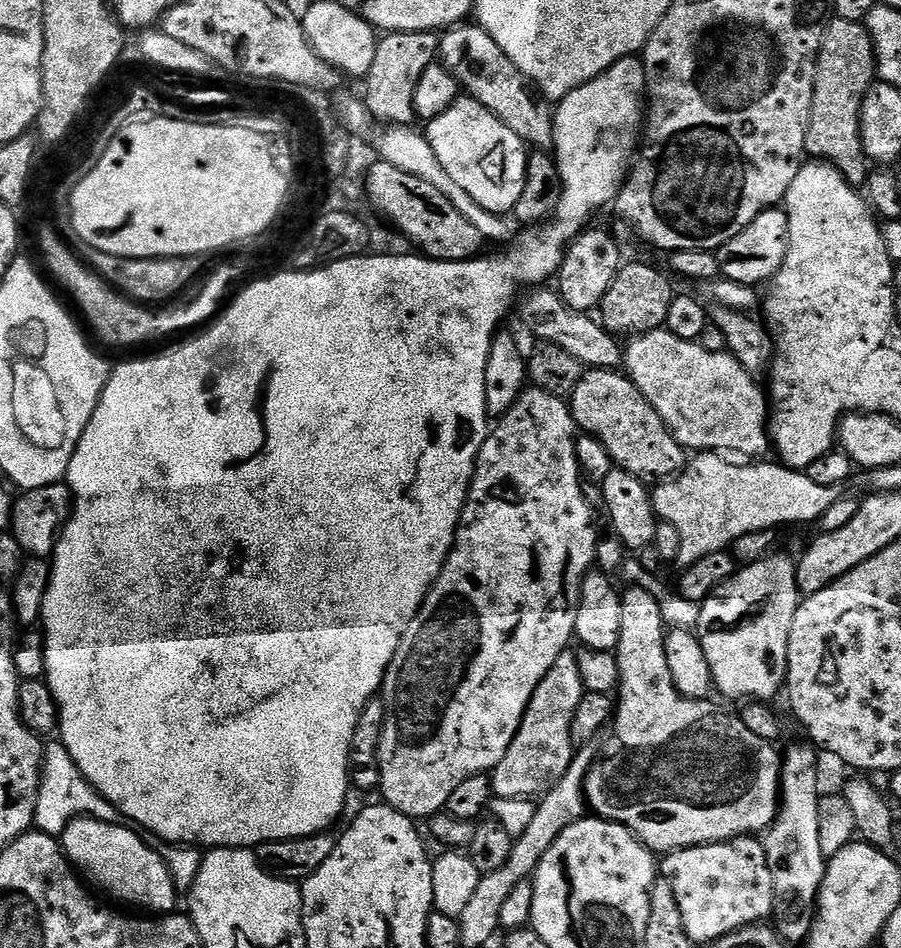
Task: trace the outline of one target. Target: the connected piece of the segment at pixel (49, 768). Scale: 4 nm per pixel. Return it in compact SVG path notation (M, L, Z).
M49 743L44 750L44 766L40 773L40 789L36 799L35 827L49 836L59 837L70 821L82 816L91 816L93 820L107 824L121 823L120 812L96 791L96 787L84 777L82 770L78 770L64 743L55 743Z

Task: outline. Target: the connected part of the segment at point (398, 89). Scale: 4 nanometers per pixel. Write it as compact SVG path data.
M393 32L385 35L374 50L374 66L366 77L368 96L366 103L373 121L381 125L411 125L417 119L416 87L422 74L437 63L440 55L440 36L436 32Z

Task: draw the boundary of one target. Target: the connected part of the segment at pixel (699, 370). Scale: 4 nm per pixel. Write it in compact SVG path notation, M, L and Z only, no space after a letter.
M657 330L654 332L642 332L633 335L627 341L626 347L623 349L624 363L627 375L638 386L638 390L650 402L650 406L654 406L654 410L664 419L664 425L667 426L672 437L678 441L686 450L695 450L697 453L714 452L717 454L732 454L728 452L737 452L740 458L760 458L764 451L770 448L770 408L766 403L766 392L763 387L760 388L755 384L753 373L746 371L736 359L727 351L711 352L706 350L701 344L694 340L683 340L682 338L674 338L674 334L670 334L666 330Z

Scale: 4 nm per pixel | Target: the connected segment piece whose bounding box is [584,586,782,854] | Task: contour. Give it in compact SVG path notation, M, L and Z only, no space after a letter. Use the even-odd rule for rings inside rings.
M628 586L623 589L620 597L622 602L622 630L616 647L616 661L620 671L620 683L618 685L618 707L614 712L614 723L611 725L612 741L608 748L612 753L608 757L597 759L588 776L584 779L584 799L587 807L592 808L601 820L612 820L615 824L625 824L635 836L644 843L653 854L667 854L677 852L683 848L693 848L703 844L717 844L723 840L732 840L736 836L750 836L763 834L771 828L776 820L776 811L780 808L780 765L781 753L776 753L775 743L758 738L758 734L752 733L746 726L746 722L740 720L739 715L727 712L724 708L712 704L711 699L697 700L691 695L683 696L676 689L676 680L672 677L672 668L668 665L668 648L664 645L664 632L666 625L662 618L662 610L658 606L658 598L650 594L650 590L639 586Z

